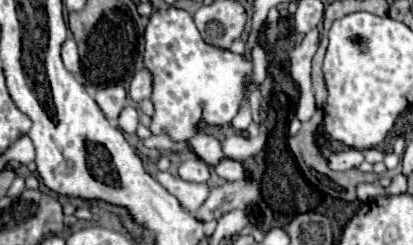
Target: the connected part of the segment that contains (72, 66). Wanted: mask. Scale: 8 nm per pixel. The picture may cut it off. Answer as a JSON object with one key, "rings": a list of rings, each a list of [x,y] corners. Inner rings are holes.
{"rings":[[[66,40],[66,42],[62,44],[62,60],[64,60],[64,66],[66,66],[72,74],[78,74],[80,58],[78,58],[78,50],[76,50],[76,42],[74,42],[74,40]]]}

